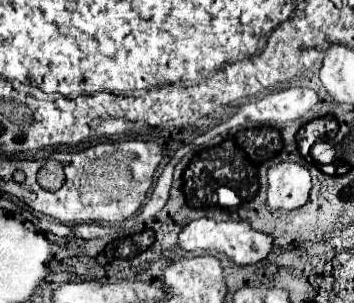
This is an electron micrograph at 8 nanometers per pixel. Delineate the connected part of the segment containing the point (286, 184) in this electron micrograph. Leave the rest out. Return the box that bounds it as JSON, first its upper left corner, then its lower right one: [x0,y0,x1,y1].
[268,162,312,210]

